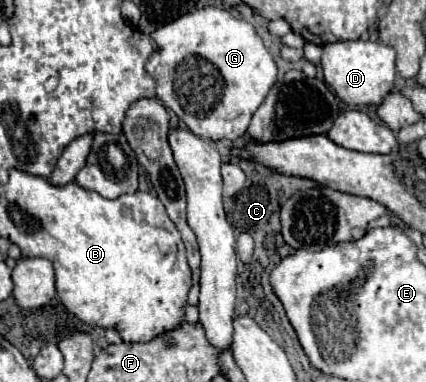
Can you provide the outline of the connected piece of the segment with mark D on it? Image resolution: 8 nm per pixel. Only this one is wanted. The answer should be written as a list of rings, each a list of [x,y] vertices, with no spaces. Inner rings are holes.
[[[342,41],[322,47],[322,71],[328,87],[346,103],[346,105],[378,105],[382,97],[394,89],[394,65],[396,51],[384,43],[372,41]]]

